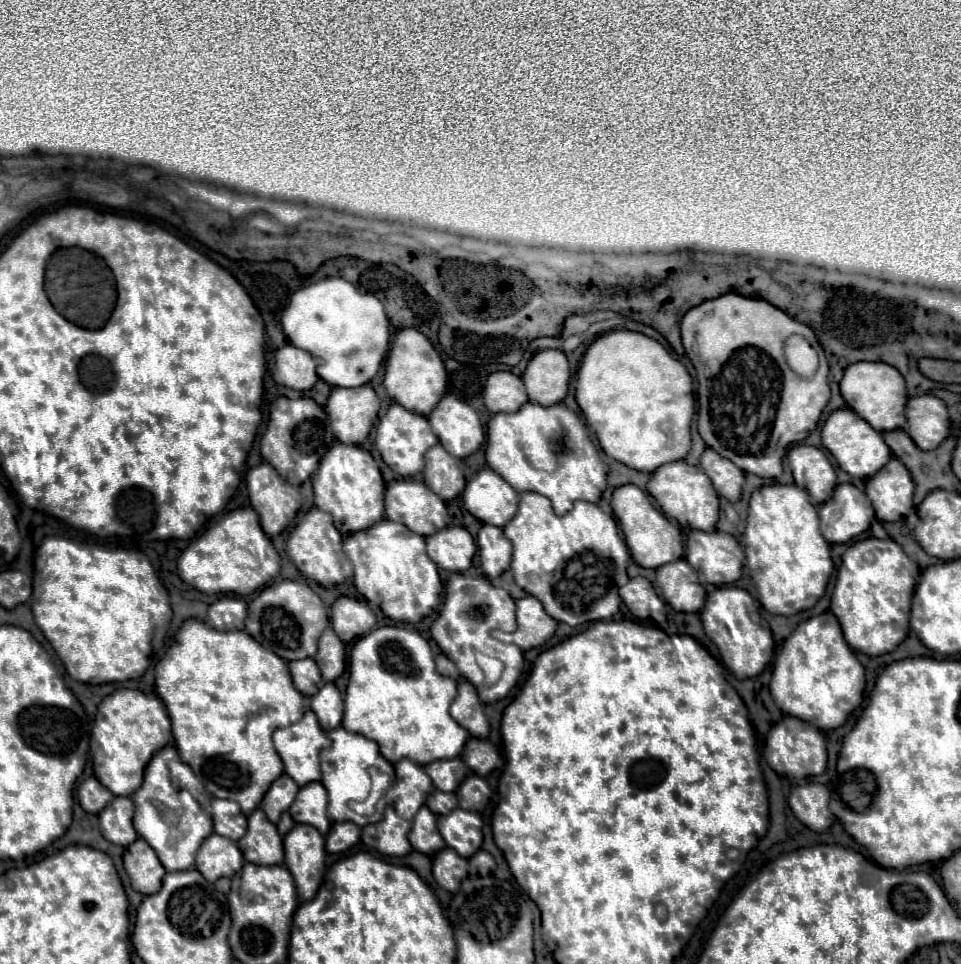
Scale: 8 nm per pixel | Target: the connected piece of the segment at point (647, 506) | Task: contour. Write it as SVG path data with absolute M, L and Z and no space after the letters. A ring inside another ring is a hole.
M625 484L613 490L613 500L611 500L613 514L618 520L621 533L629 546L629 552L633 560L643 566L643 568L659 568L667 562L679 560L683 556L683 540L679 526L669 522L661 510L657 510L645 492L637 488L635 484Z

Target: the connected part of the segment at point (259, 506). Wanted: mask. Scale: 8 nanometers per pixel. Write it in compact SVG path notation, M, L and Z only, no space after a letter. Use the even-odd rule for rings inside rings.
M261 462L249 470L247 490L250 506L259 514L267 536L277 536L283 528L287 528L301 506L297 488L281 478L269 462Z

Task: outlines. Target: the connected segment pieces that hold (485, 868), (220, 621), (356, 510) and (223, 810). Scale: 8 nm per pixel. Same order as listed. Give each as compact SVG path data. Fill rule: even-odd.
M479 850L477 854L473 854L469 858L469 870L471 874L477 874L477 876L487 876L493 872L493 856L487 854L485 850Z
M221 598L209 606L207 624L215 630L243 630L243 620L247 616L247 602L239 598Z
M339 442L331 446L331 450L327 450L327 454L319 464L319 472L313 478L313 492L315 492L315 506L333 516L335 528L341 534L365 530L367 526L373 526L385 516L383 476L373 456L360 446Z
M213 798L209 810L211 810L215 834L237 842L247 832L247 816L241 812L237 802Z

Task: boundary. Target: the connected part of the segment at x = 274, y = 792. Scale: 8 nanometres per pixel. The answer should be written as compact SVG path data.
M281 774L267 790L267 794L261 800L261 810L267 814L271 822L279 822L281 812L285 812L291 802L295 800L295 794L299 792L299 786L287 776Z

